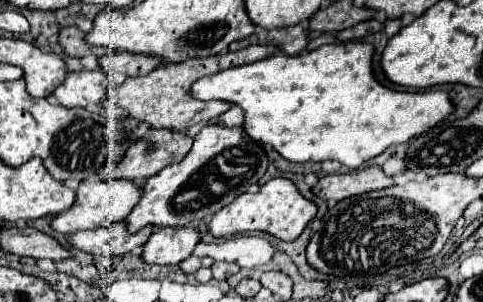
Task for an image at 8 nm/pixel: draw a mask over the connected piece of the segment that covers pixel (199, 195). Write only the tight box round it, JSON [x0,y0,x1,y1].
[125,124,267,232]

